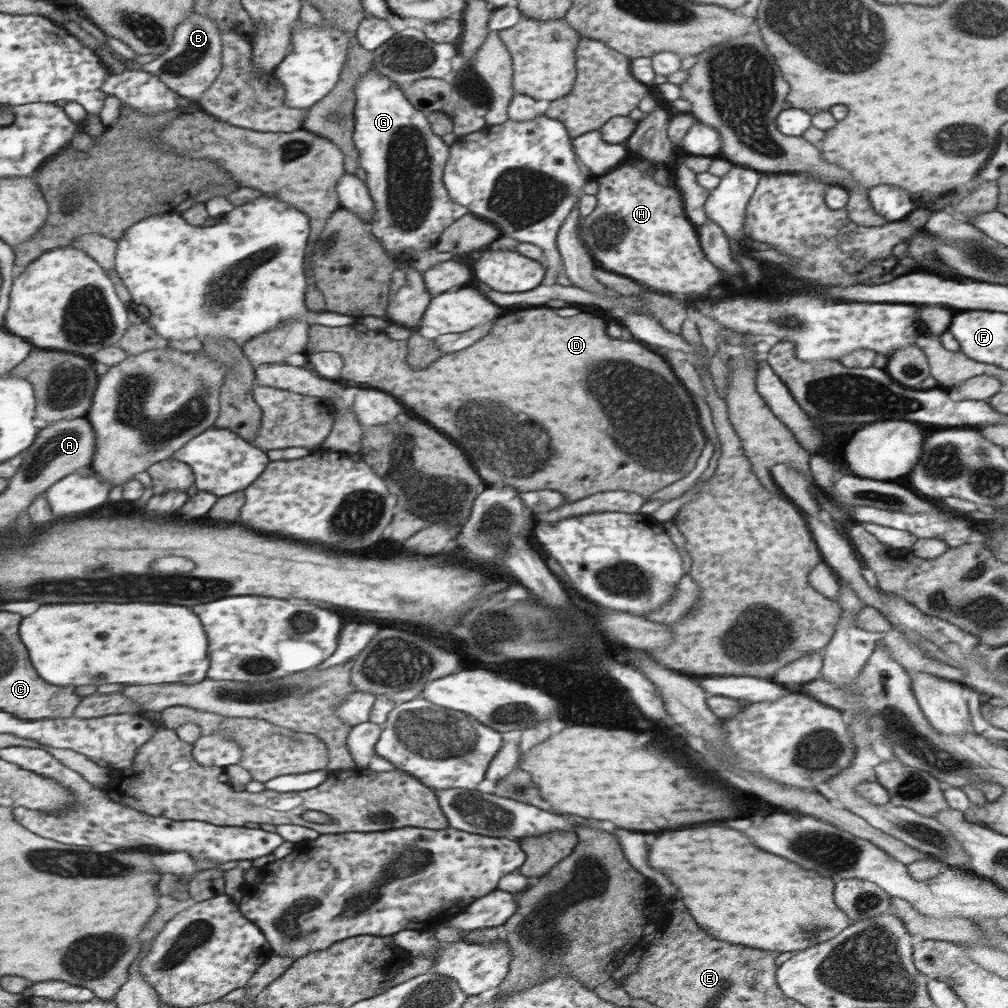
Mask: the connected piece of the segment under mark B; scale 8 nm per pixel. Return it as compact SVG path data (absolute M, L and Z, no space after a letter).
M195 11L174 34L174 43L161 56L148 63L140 64L141 71L158 76L171 90L181 97L197 100L209 90L221 72L223 39L215 20L201 16Z

